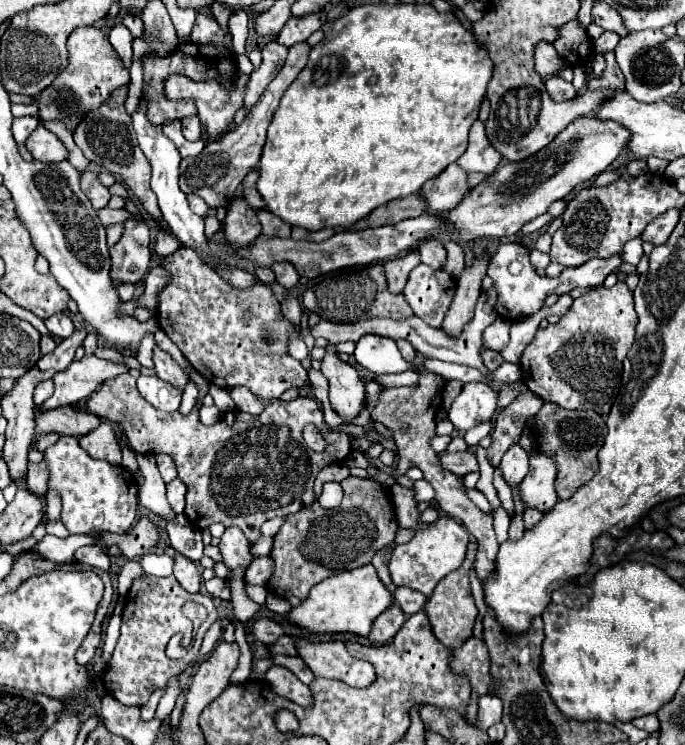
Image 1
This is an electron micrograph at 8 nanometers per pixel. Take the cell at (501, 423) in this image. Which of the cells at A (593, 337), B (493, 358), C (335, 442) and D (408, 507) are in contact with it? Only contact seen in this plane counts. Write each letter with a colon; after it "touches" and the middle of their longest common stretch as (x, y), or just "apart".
A: touches (536, 394)
B: apart
C: apart
D: apart

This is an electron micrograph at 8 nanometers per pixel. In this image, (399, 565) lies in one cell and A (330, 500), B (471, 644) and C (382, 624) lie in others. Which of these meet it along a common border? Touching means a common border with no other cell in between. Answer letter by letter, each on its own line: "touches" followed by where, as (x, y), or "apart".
A: apart
B: apart
C: apart

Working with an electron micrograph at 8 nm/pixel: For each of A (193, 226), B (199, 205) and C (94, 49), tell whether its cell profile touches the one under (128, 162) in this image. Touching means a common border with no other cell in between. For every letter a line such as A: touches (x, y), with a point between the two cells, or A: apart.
A: touches (149, 169)
B: apart
C: touches (99, 106)

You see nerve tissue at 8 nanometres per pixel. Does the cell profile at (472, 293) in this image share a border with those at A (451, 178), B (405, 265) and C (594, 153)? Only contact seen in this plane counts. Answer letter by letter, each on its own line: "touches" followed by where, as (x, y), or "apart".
A: apart
B: apart
C: touches (473, 258)

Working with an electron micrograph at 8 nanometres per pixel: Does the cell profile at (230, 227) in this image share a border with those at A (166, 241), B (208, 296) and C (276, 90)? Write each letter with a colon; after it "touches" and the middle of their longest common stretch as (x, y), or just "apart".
A: apart
B: apart
C: touches (229, 202)

